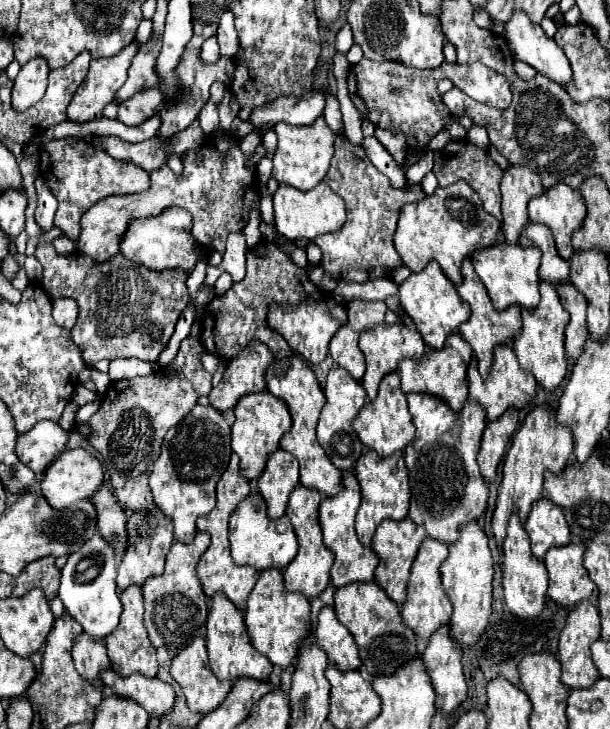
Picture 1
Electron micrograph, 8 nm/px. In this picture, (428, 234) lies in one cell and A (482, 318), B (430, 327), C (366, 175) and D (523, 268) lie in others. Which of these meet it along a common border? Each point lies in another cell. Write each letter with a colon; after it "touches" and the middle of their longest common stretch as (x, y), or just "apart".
A: touches (460, 269)
B: touches (439, 268)
C: touches (396, 228)
D: touches (483, 248)

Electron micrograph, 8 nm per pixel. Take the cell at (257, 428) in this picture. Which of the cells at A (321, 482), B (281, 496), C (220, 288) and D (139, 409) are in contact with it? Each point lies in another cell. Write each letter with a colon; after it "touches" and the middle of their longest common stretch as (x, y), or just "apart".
A: touches (288, 413)
B: touches (266, 460)
C: apart
D: apart

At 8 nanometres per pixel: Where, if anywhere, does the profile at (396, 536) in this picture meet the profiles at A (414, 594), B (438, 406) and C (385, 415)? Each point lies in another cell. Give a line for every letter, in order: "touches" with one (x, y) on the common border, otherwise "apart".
A: touches (409, 571)
B: touches (418, 524)
C: apart

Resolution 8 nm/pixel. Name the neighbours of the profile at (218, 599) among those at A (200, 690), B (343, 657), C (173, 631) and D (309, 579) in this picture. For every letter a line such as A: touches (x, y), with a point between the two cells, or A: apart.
A: touches (211, 668)
B: apart
C: touches (207, 611)
D: apart

